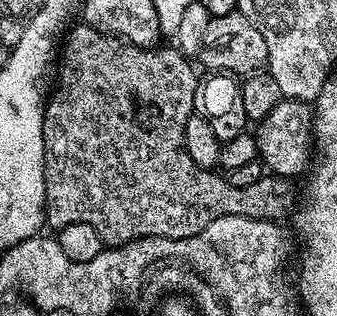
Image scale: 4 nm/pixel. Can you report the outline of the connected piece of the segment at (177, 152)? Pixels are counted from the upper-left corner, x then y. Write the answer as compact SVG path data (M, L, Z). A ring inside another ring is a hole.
M77 23L72 30L67 30L68 38L63 38L62 48L58 53L58 65L60 70L56 73L56 90L52 93L52 98L47 98L44 106L44 220L53 230L60 230L70 223L90 223L94 231L104 240L105 246L115 247L125 245L131 241L137 241L143 237L165 237L166 239L186 239L190 235L198 235L214 219L222 219L222 215L242 215L250 219L260 219L261 221L279 222L280 216L289 209L295 210L298 205L298 193L292 190L293 182L287 177L275 175L263 175L257 181L252 181L249 185L231 185L219 172L211 169L204 169L201 165L196 165L194 159L190 159L190 151L186 151L184 142L184 128L186 119L190 119L196 107L196 86L198 76L192 70L193 62L185 57L179 49L169 47L149 47L147 45L135 45L129 41L123 41L120 37L115 37L112 33L103 33L94 27Z

